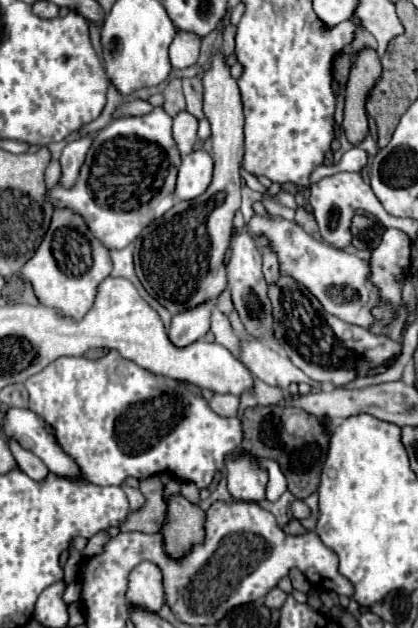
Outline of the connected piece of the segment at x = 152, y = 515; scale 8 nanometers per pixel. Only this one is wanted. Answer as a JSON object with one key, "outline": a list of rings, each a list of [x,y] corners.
{"outline":[[[155,477],[141,481],[141,491],[147,499],[147,503],[139,509],[127,515],[125,523],[121,525],[121,531],[141,531],[141,533],[161,533],[165,523],[167,505],[161,497],[161,487],[157,485]]]}

